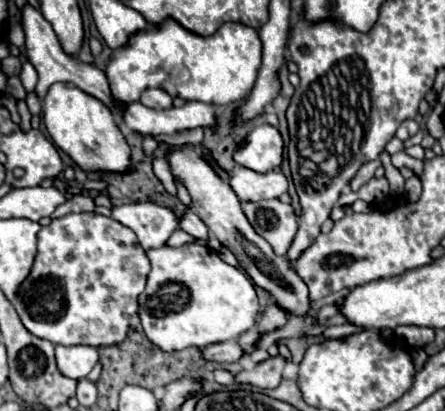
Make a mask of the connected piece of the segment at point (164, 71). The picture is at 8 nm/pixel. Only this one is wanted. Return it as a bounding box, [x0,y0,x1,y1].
[106,19,262,117]

